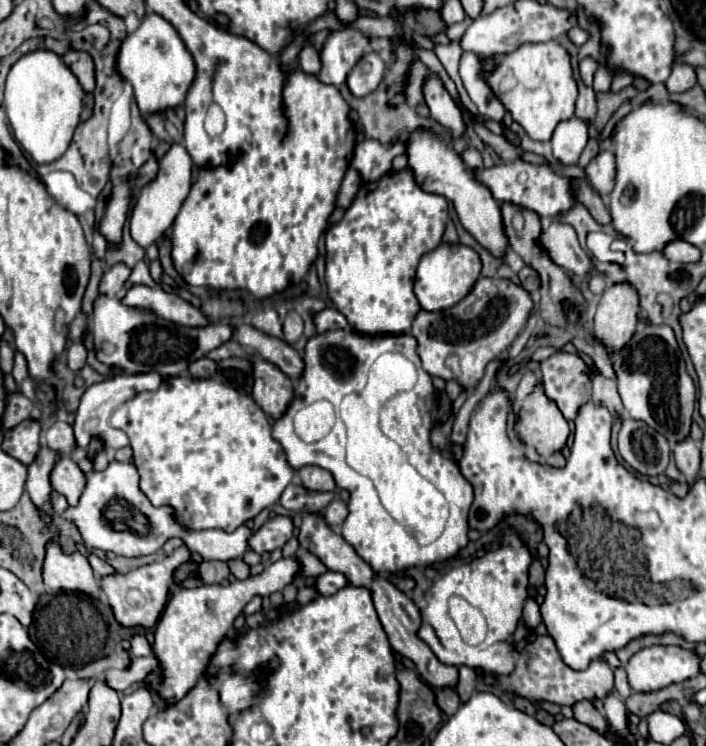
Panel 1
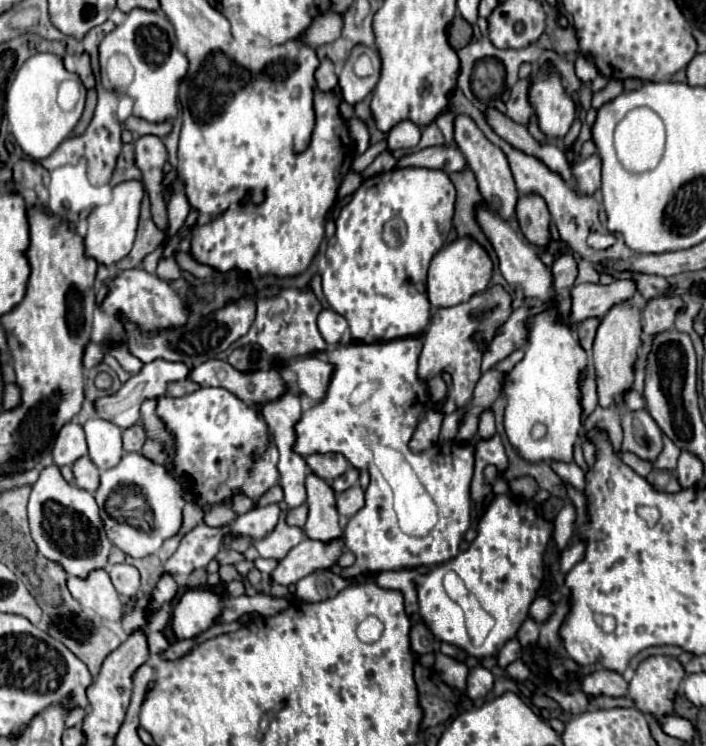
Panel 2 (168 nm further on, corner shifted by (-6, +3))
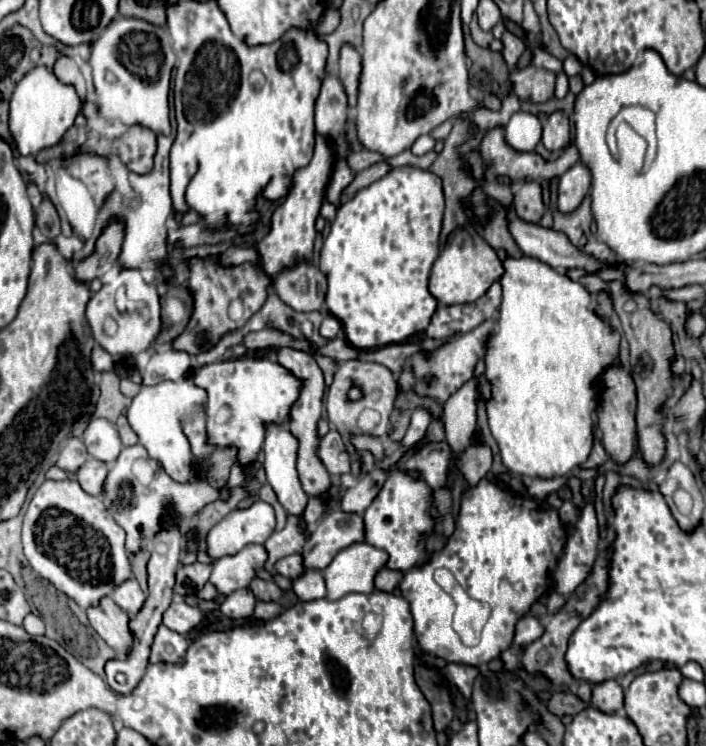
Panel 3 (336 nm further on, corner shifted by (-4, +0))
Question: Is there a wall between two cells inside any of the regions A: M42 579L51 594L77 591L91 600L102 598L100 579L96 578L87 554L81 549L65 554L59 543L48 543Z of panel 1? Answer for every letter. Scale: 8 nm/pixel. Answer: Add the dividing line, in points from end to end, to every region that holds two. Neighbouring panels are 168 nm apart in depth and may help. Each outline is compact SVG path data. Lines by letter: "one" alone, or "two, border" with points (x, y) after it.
A: one

